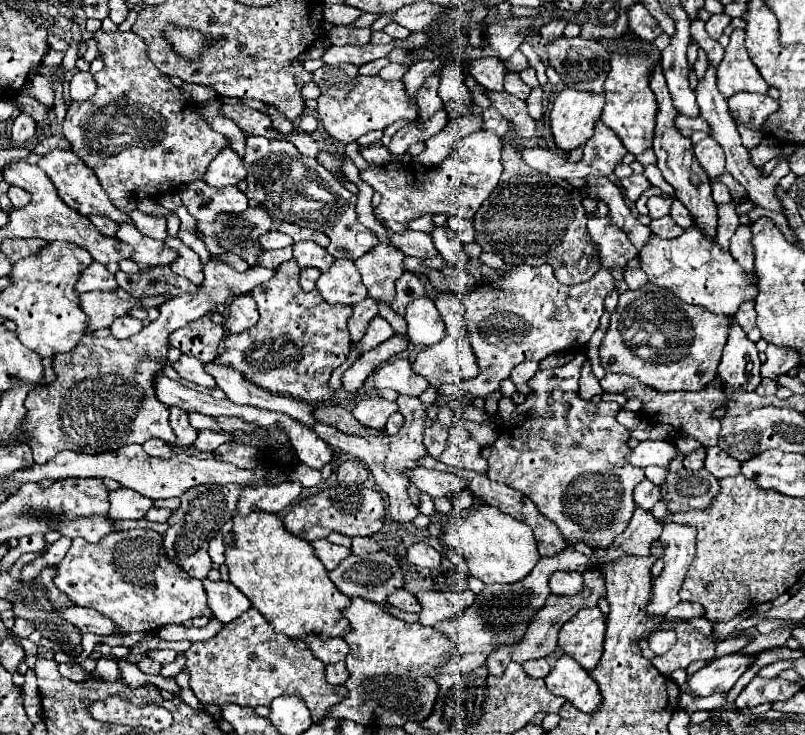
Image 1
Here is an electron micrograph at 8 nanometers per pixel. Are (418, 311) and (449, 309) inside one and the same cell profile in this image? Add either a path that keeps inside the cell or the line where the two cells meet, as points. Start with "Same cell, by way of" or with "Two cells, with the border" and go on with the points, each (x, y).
Two cells, with the border (420, 348), (435, 345), (446, 336), (447, 327), (434, 303), (433, 297)

